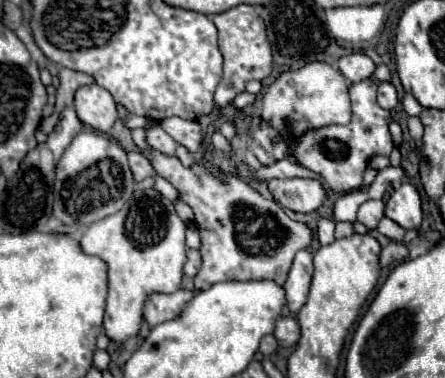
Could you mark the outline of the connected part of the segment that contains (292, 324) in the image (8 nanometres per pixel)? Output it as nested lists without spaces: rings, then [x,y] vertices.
[[[280,317],[276,321],[274,337],[280,347],[294,347],[300,339],[300,325],[292,317]]]

